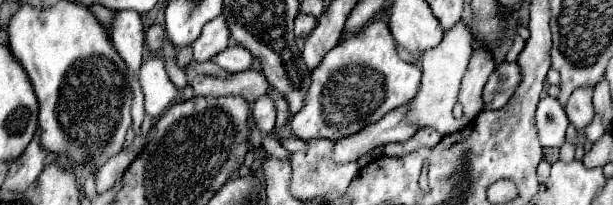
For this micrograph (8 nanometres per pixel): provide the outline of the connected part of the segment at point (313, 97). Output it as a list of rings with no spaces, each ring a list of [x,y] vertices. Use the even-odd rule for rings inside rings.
[[[372,21],[372,23],[364,25],[358,33],[344,37],[322,59],[322,63],[312,71],[312,83],[310,83],[310,89],[304,97],[304,107],[290,121],[292,135],[302,139],[302,141],[310,141],[310,139],[338,141],[338,139],[344,139],[348,135],[354,135],[360,129],[364,129],[366,125],[372,125],[378,119],[382,119],[388,111],[412,101],[418,93],[418,87],[420,87],[420,75],[422,75],[420,65],[404,63],[398,57],[394,39],[388,31],[388,25],[384,21]]]

